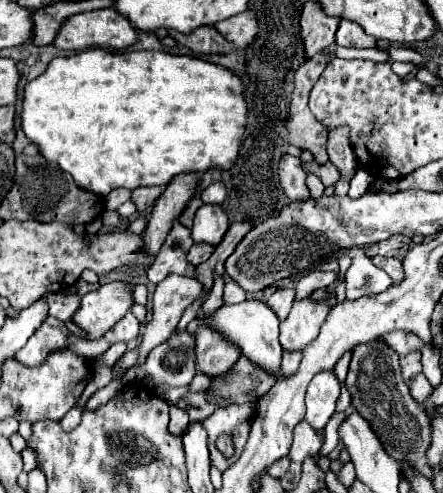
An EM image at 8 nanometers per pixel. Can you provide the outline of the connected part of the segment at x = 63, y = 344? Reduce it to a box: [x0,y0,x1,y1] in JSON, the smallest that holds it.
[16,318,70,366]

